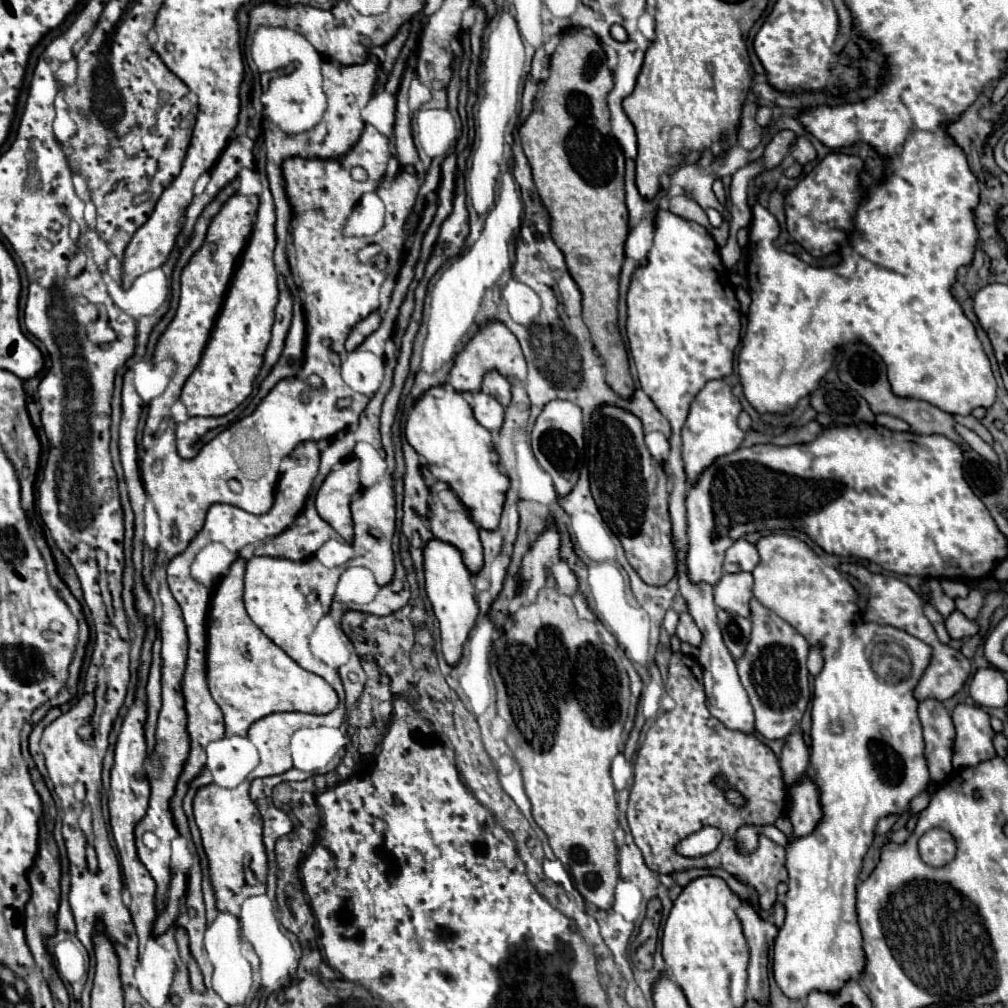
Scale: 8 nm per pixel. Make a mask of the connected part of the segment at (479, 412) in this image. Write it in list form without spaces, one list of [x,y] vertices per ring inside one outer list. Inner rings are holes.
[[[475,391],[473,393],[473,415],[475,419],[485,427],[489,429],[491,433],[497,433],[501,423],[503,423],[503,405],[497,403],[497,399],[493,399],[491,395],[483,393],[483,391]]]

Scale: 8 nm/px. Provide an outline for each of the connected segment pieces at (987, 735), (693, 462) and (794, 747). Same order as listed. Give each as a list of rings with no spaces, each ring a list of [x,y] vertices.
[[[957,705],[951,717],[956,731],[952,756],[954,769],[977,767],[981,761],[995,757],[995,731],[989,725],[989,715],[981,707]]]
[[[709,381],[693,399],[689,417],[683,425],[683,461],[685,461],[685,471],[687,479],[695,481],[697,475],[713,463],[713,459],[721,455],[729,455],[735,449],[741,447],[745,439],[745,431],[737,427],[737,417],[741,413],[741,403],[733,395],[731,387],[725,385],[723,381]]]
[[[793,731],[785,739],[785,747],[781,753],[781,769],[785,771],[785,783],[791,785],[801,779],[803,773],[809,769],[809,747],[805,745],[803,733]]]

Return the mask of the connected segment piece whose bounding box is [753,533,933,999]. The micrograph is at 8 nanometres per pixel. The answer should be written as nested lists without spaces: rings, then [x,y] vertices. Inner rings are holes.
[[[771,533],[761,537],[759,541],[757,551],[761,547],[761,561],[753,569],[753,597],[759,599],[767,609],[775,611],[791,627],[795,627],[811,647],[819,647],[825,661],[821,673],[813,683],[811,727],[811,773],[821,791],[823,821],[811,835],[799,837],[785,847],[789,869],[789,891],[785,901],[787,915],[773,949],[773,975],[777,985],[787,997],[803,999],[813,989],[839,991],[847,979],[857,979],[863,969],[863,939],[855,917],[857,877],[863,857],[873,841],[877,821],[889,813],[905,811],[909,807],[909,801],[929,785],[927,761],[923,755],[921,721],[913,691],[931,663],[933,649],[895,627],[863,623],[859,617],[857,593],[853,585],[835,567],[825,565],[821,557],[801,539],[785,533]],[[879,635],[891,637],[907,649],[907,653],[915,661],[915,677],[909,677],[899,685],[887,685],[871,671],[869,659],[865,657],[865,645]],[[831,725],[839,725],[841,733],[831,733]]]

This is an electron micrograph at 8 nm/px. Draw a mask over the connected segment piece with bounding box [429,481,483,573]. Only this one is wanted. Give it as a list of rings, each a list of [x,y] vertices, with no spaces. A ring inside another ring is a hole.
[[[437,481],[431,487],[431,531],[437,539],[455,545],[461,555],[463,555],[463,563],[467,565],[467,569],[471,573],[477,573],[483,567],[483,547],[479,541],[479,527],[473,523],[469,509],[461,503],[461,499],[451,491],[451,487],[443,481]]]

